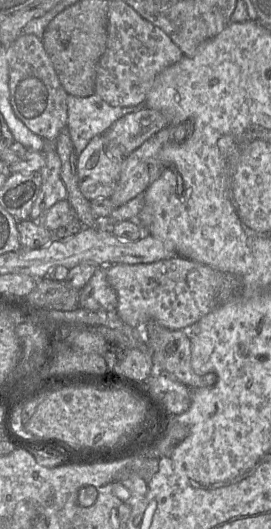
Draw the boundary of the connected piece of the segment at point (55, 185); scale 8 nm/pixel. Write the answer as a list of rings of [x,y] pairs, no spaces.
[[[45,140],[41,151],[45,165],[40,170],[42,176],[41,190],[33,203],[30,220],[37,221],[55,203],[67,199],[67,190],[61,179],[61,160],[55,147],[55,141]]]

